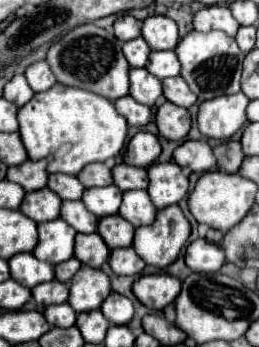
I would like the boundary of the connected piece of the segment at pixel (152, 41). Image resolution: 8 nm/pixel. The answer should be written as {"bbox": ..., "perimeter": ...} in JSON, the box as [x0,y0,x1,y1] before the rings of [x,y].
{"bbox":[142,16,180,50],"perimeter":[[[148,16],[142,24],[142,38],[150,50],[174,50],[180,40],[178,26],[168,16]]]}

